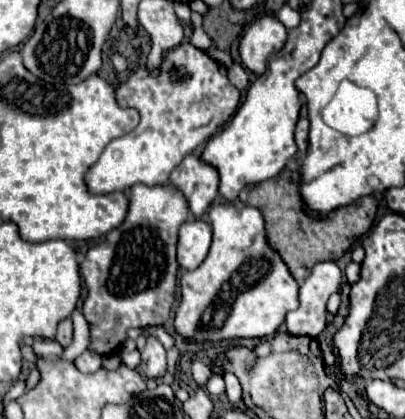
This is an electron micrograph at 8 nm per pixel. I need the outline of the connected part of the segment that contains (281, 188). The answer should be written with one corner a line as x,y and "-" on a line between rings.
290,168
280,172
276,178
254,184
252,188
246,186
240,192
240,200
262,212
266,222
266,240
270,248
280,254
298,284
304,282
314,264
324,260
338,260
344,252
348,252
354,242
372,228
376,218
376,200
372,196
364,196
350,206
330,212
328,216
312,216
298,192
298,170

